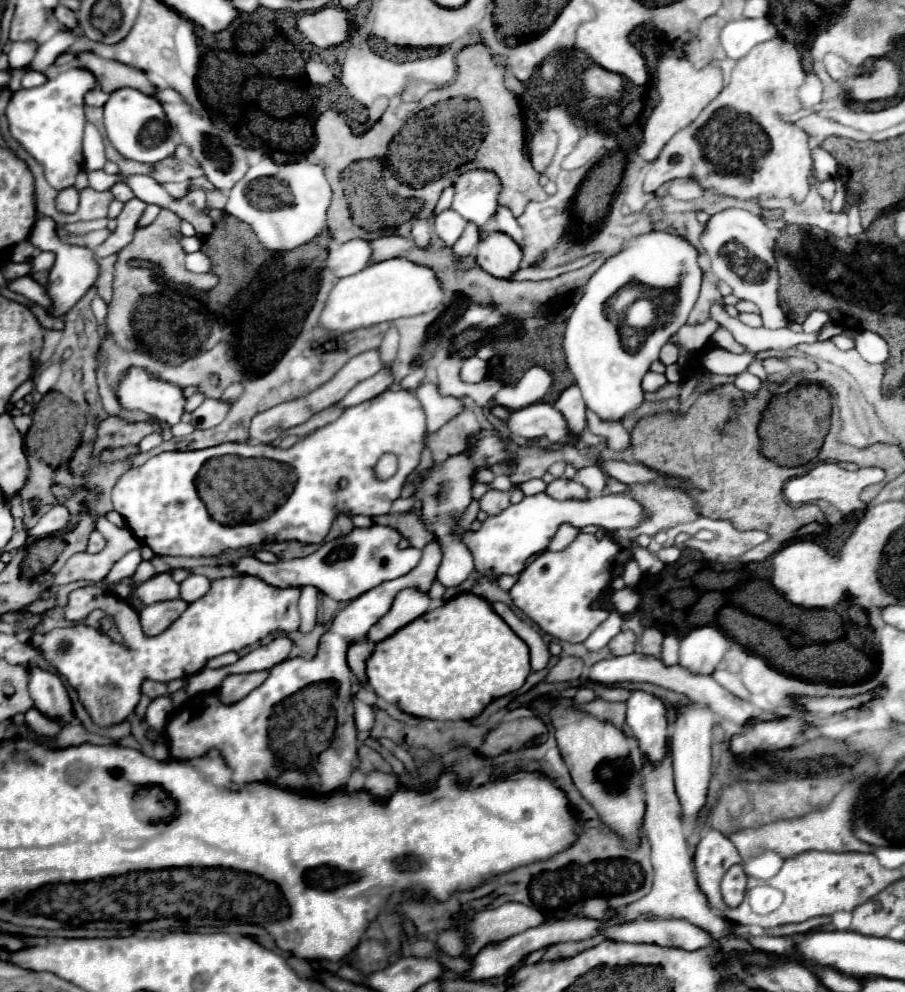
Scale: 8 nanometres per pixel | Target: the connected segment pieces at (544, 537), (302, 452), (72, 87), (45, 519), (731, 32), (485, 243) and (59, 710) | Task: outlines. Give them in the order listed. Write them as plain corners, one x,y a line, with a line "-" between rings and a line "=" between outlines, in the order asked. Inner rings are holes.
540,492
534,496
524,496
522,502
510,504
504,512
496,516
488,516
480,530
456,530
460,540
472,552
476,572
496,582
502,574
520,574
526,566
526,560
534,554
548,550
558,526
562,522
570,522
576,528
584,528
588,524
598,524
604,528
632,528
644,520
644,508
630,496
622,494
608,494
608,496
594,496
588,502
580,500
566,500
558,502
548,494
=
388,388
372,400
346,408
338,420
318,428
288,450
276,448
272,444
228,442
204,450
162,452
152,456
146,464
130,468
120,476
112,490
112,502
114,510
126,518
126,524
134,536
162,556
220,556
226,550
260,546
274,540
300,540
318,544
324,542
340,512
348,512
348,516
388,514
390,504
400,498
406,478
420,464
426,438
426,418
418,398
412,392
-
386,452
396,454
398,472
390,480
378,480
374,476
374,466
-
224,454
236,454
244,458
264,456
288,462
298,474
292,496
264,522
236,526
222,526
214,522
206,512
204,502
198,498
194,478
206,460
-
342,478
348,480
346,488
338,486
=
70,68
38,88
20,88
6,108
10,134
22,142
42,168
64,168
56,158
82,158
82,130
86,118
80,106
84,104
84,94
96,86
98,82
88,70
=
52,506
44,516
40,516
38,524
30,528
32,536
50,536
58,530
66,528
66,520
70,520
70,514
64,506
=
766,18
756,20
734,20
724,26
720,34
720,42
726,50
726,54
734,60
740,60
746,56
756,44
772,40
778,36
776,26
=
498,230
480,232
476,264
484,272
508,280
520,268
520,262
522,262
520,246
508,234
=
40,668
30,670
30,696
34,708
40,708
44,716
68,722
72,718
72,700
64,688
64,682
56,674
48,674

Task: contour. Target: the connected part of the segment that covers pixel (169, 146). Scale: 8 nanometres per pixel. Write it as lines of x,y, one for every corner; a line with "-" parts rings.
120,88
116,92
110,94
110,100
104,104
104,128
106,128
106,136
112,142
112,146
128,160
136,160
136,162
146,162
146,164
154,164
164,160
166,156
170,156
176,148
176,140
168,138
170,134
170,126
166,124
166,114
160,106
158,100
154,100
152,96
146,96
140,90
134,88

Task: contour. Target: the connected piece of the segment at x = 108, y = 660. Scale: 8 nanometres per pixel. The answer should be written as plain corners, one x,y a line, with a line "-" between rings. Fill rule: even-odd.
240,576
240,578
222,578
214,580
210,592
192,602
186,612
160,636
146,638
138,612
130,602
116,598
116,594
102,590
100,586
84,586
68,594
66,612
90,612
90,606
76,604
74,598
92,598
92,610
100,608
116,622
124,642
112,642
98,628
74,624
70,628
54,628
44,634
38,650
44,660
50,662
74,690
78,692
78,700
84,704
88,714
92,714
92,722
100,728
108,728
124,722
140,702
140,686
144,680
170,682
176,678
188,678
200,668
206,666
210,658
216,658
226,652
240,652
246,646
252,646
274,632
290,634
300,626
298,614
298,588
274,588
264,584
256,576
-
68,642
68,652
60,650
60,644

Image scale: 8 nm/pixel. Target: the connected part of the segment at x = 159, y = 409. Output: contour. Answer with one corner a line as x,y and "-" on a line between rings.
132,368
124,376
116,396
124,408
142,410
152,418
168,422
170,426
180,422
186,402
178,386
158,380
140,368

